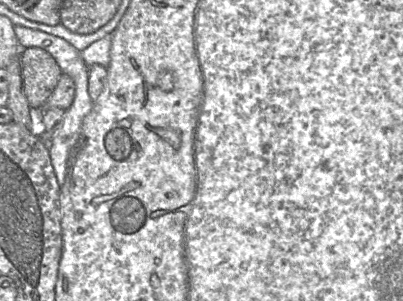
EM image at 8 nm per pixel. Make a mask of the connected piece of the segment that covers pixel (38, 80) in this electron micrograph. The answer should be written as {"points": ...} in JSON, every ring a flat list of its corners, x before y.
{"points":[[22,49,21,69,23,90,31,108,42,108,55,90,62,75,56,60,44,49]]}

